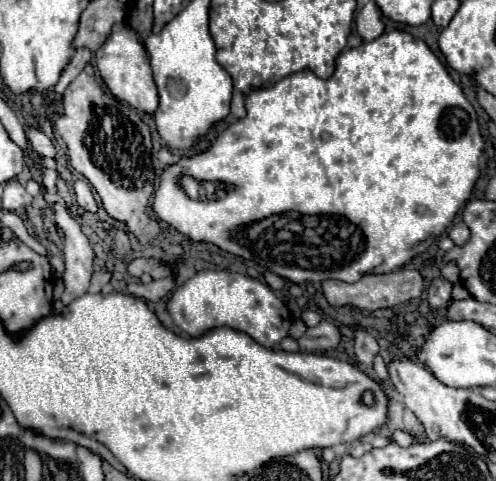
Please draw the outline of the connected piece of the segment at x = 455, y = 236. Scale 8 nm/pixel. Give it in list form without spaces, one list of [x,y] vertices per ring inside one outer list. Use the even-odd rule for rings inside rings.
[[[458,222],[458,224],[454,224],[454,226],[450,228],[448,236],[454,240],[456,246],[462,246],[462,244],[468,242],[468,238],[470,238],[470,230],[468,230],[468,226],[466,226],[464,222]]]

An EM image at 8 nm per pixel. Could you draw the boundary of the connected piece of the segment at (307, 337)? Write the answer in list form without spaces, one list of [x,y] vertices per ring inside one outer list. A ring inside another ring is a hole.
[[[322,320],[318,326],[308,328],[304,336],[298,340],[300,348],[306,352],[332,350],[338,346],[338,342],[340,342],[340,330],[328,320]]]

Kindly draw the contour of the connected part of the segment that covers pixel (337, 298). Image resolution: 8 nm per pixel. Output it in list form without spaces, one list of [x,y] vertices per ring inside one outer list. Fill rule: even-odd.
[[[404,268],[394,270],[390,274],[364,274],[356,284],[348,284],[348,282],[340,282],[340,280],[324,280],[322,282],[322,292],[332,306],[350,304],[360,310],[380,310],[380,308],[396,306],[400,302],[408,302],[410,298],[420,296],[422,288],[424,288],[422,276],[418,270],[412,270],[412,268],[410,268],[410,288],[406,286],[406,270]],[[408,290],[410,290],[410,294],[408,294]]]

